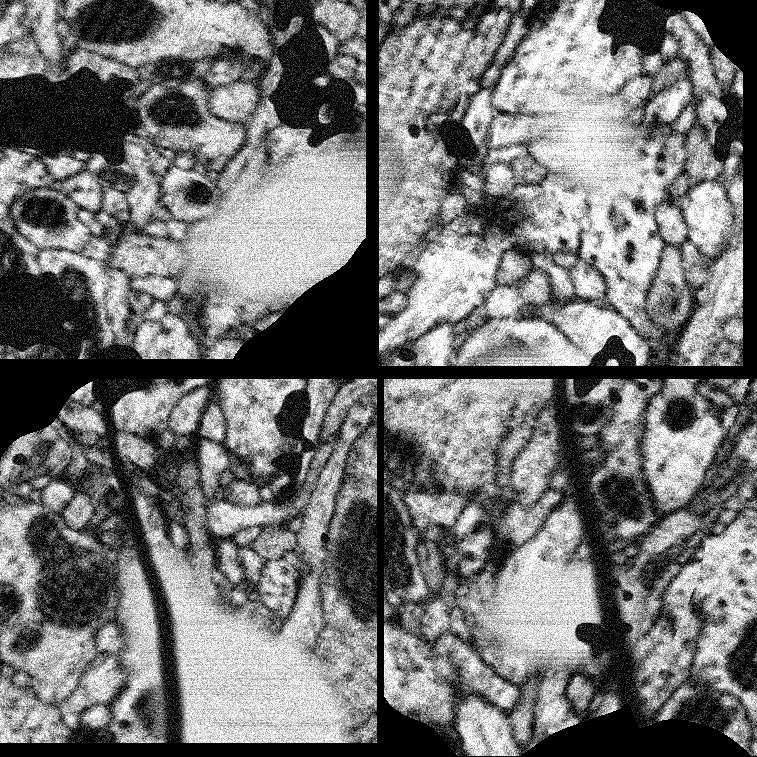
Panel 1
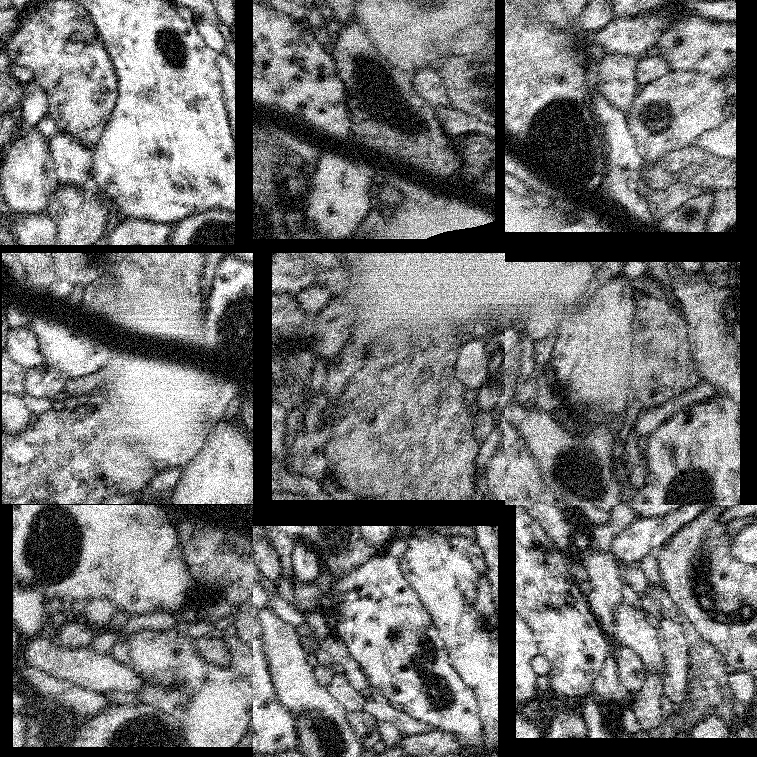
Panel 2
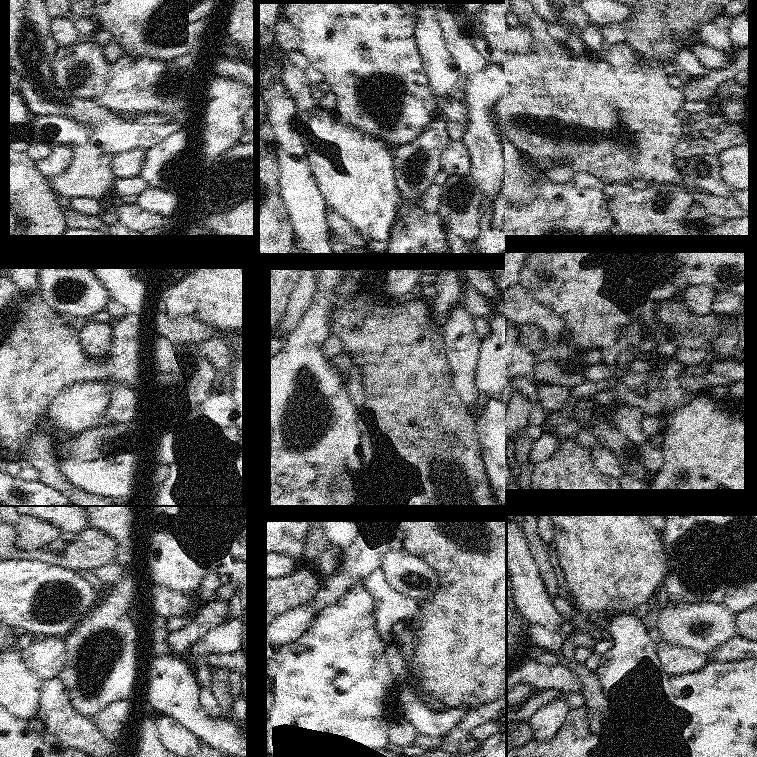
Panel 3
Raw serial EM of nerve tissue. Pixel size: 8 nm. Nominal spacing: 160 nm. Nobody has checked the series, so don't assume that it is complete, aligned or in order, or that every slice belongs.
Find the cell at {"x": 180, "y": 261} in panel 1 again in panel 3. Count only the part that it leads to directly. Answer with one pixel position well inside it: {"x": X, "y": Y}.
{"x": 89, "y": 178}

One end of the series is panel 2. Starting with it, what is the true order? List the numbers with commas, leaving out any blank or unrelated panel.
2, 3, 1

